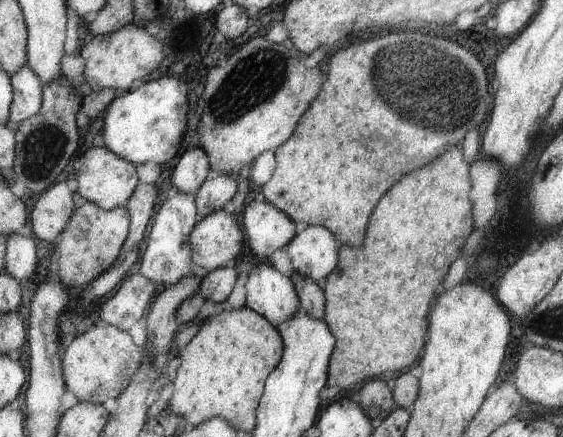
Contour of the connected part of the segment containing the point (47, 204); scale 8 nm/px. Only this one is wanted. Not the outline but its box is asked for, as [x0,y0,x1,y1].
[30,182,76,242]

